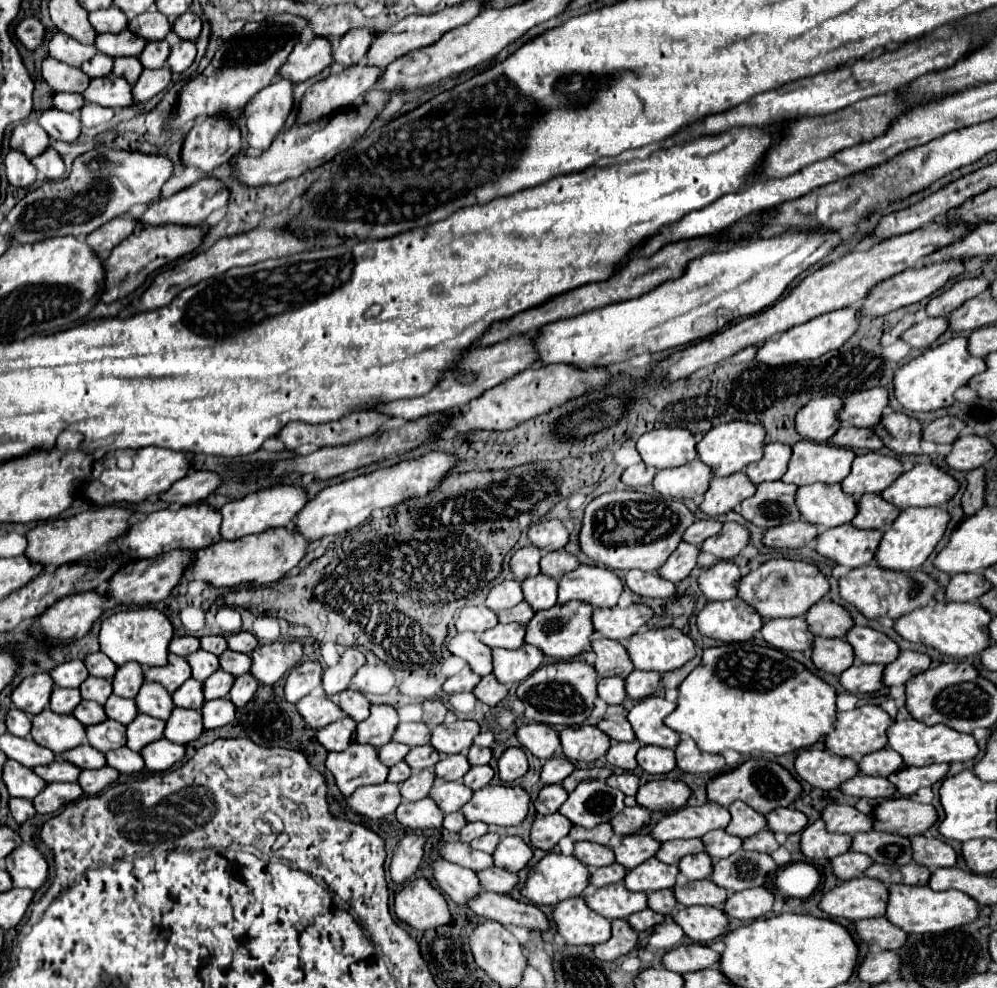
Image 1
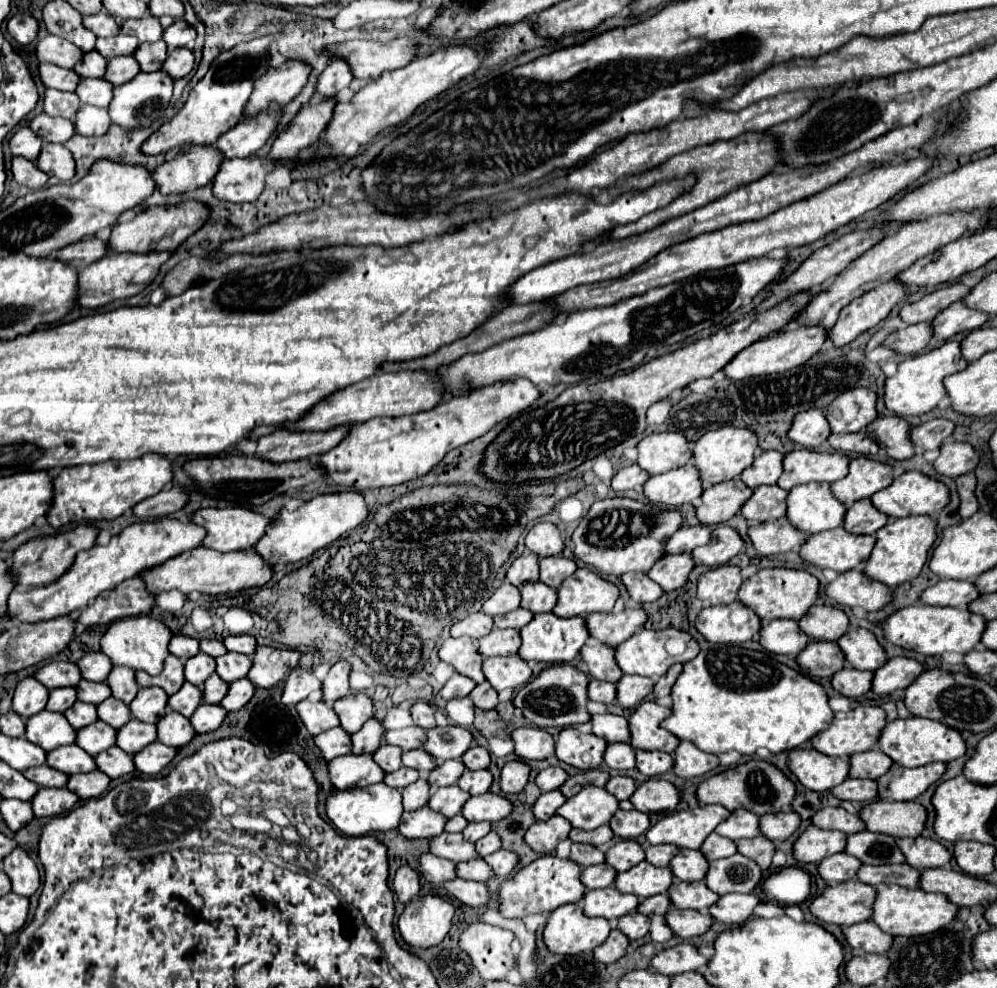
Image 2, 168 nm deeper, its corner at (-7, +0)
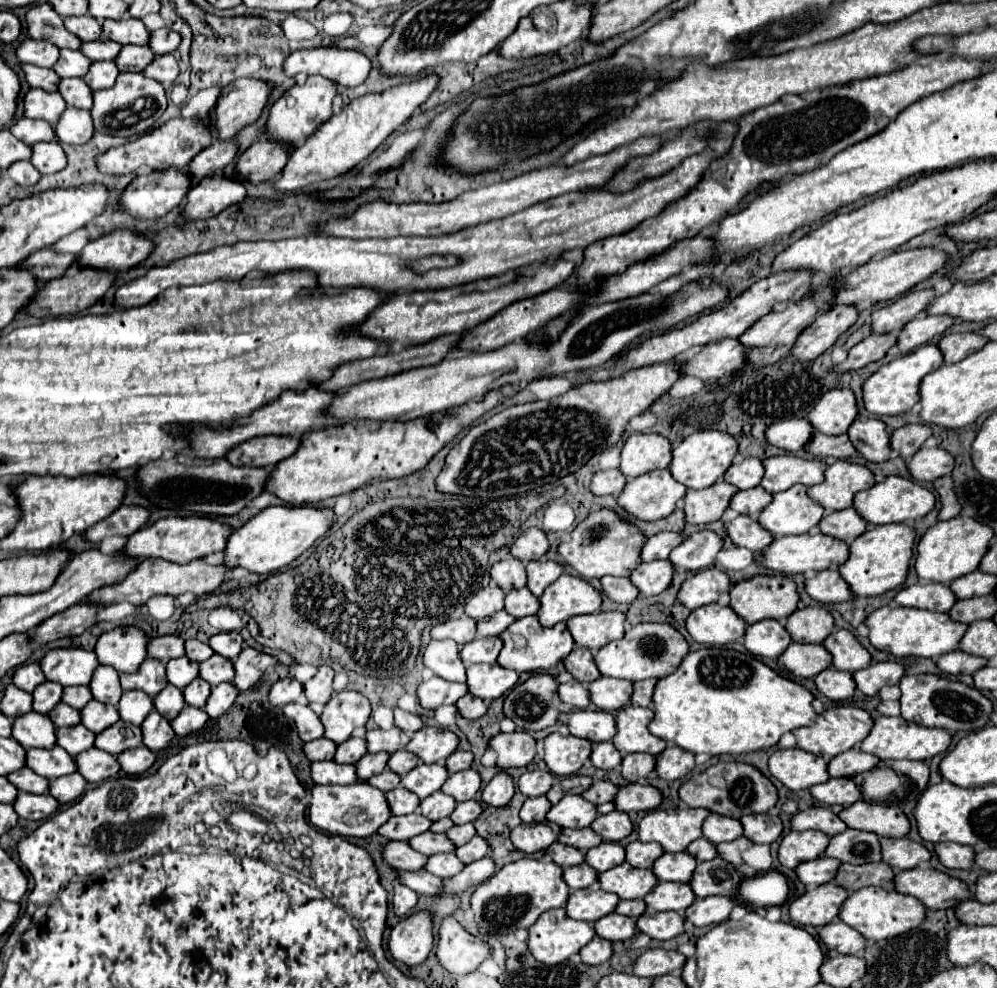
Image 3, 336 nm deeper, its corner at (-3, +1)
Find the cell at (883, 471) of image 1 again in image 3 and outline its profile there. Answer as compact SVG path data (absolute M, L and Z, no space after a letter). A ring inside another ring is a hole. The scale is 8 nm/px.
M838 460L826 468L822 484L808 488L808 496L826 512L836 512L852 506L854 494L870 486L874 486L874 474L866 466Z

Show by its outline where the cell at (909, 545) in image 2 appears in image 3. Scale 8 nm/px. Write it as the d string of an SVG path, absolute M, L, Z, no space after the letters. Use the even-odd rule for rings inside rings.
M884 524L882 528L870 526L850 544L848 560L838 566L838 572L846 580L854 596L880 596L906 580L908 564L912 558L912 546L914 528L906 524Z

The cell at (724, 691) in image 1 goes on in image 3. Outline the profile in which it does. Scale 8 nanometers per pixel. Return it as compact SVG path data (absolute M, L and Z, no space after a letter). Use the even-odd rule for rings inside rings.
M700 648L694 652L688 652L688 656L682 660L676 672L656 682L652 700L654 700L654 720L650 722L648 730L666 740L676 744L682 750L688 750L692 754L706 752L710 756L718 754L744 754L754 752L762 748L776 746L780 736L784 732L790 732L794 728L810 726L816 720L816 712L812 710L812 694L770 670L766 664L756 660L750 654L726 650L726 648Z

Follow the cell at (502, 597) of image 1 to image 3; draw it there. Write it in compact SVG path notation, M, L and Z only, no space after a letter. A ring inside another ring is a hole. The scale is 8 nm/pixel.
M488 584L468 600L468 604L464 606L464 614L474 620L492 616L494 612L502 610L502 596L504 596L502 588L498 588L496 584Z

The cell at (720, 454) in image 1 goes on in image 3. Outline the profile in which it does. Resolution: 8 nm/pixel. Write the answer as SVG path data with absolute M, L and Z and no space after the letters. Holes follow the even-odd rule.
M718 430L696 432L696 434L684 438L672 450L672 462L670 462L668 470L686 488L696 488L696 490L708 488L724 476L724 472L730 468L732 458L734 458L736 452L738 452L738 446L734 444L734 438L728 432L718 432Z

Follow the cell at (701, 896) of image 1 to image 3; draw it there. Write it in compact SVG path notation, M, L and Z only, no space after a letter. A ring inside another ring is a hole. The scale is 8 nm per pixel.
M658 882L656 888L644 898L648 910L674 910L682 912L682 908L688 908L696 896L690 892L688 884L680 882Z

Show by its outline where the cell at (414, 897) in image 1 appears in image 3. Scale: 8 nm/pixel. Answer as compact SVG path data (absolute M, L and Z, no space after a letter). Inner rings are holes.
M418 912L400 920L390 932L388 950L394 960L406 966L418 966L432 950L432 916L430 912Z

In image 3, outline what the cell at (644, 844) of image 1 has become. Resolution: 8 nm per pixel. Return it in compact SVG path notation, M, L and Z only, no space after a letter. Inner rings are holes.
M602 842L600 846L590 848L586 852L584 862L590 864L598 872L606 872L606 870L622 864L624 856L626 856L626 852L624 852L624 848L620 844L616 844L616 842Z

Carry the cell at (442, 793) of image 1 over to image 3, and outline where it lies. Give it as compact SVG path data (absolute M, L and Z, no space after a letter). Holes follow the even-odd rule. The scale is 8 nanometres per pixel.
M438 790L438 792L434 792L434 796L428 796L426 800L422 800L418 810L422 816L426 816L434 822L444 816L450 816L454 812L454 808L456 808L456 800Z

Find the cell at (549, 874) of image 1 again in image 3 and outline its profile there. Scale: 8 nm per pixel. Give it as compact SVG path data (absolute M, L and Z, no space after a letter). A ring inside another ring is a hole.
M522 858L512 864L506 864L504 868L494 872L490 880L482 882L470 898L470 910L478 928L486 930L488 934L510 934L518 928L528 930L542 912L562 908L566 904L568 894L570 890L562 880L562 868L558 868L558 864Z

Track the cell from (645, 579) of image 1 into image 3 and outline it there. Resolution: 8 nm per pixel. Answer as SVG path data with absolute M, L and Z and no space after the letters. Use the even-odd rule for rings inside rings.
M602 576L600 578L602 590L606 592L606 596L614 602L624 602L630 604L636 600L638 590L630 584L628 578L616 578L616 576Z

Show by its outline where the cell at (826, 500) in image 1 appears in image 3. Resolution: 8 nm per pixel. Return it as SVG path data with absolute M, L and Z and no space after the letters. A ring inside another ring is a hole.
M796 484L772 496L772 502L760 512L758 524L772 536L790 536L810 532L822 516L824 508L806 496L806 486Z

